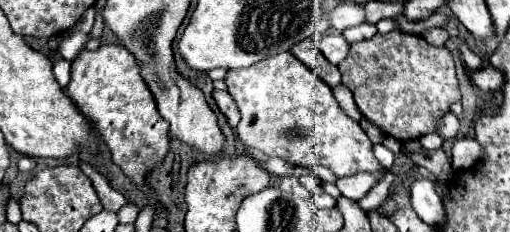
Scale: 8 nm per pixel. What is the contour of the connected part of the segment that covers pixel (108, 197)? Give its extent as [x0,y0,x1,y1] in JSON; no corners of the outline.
[81,162,127,212]

